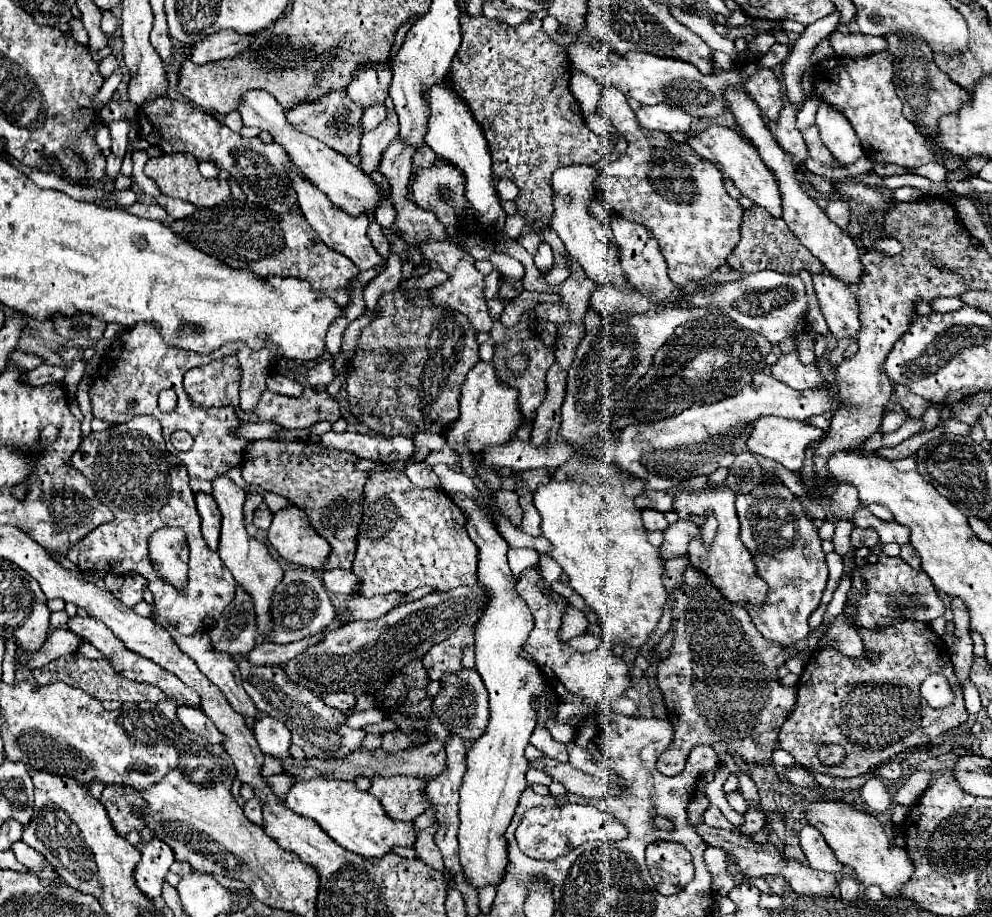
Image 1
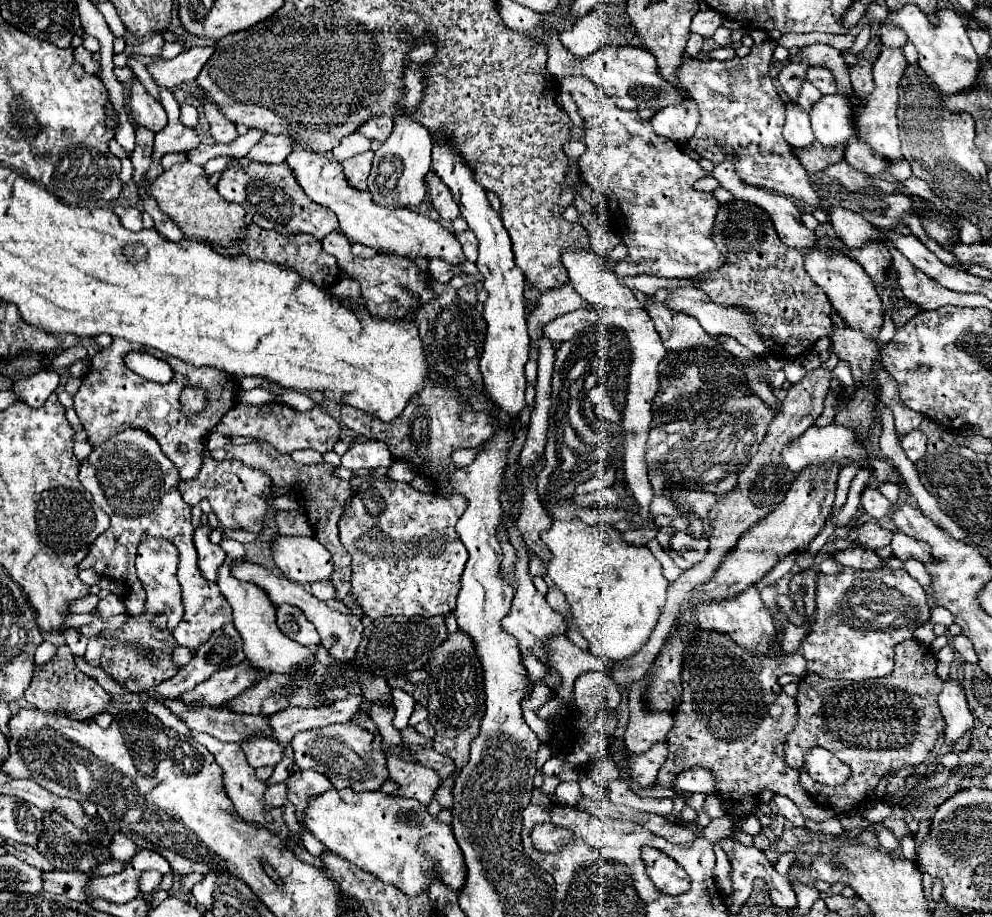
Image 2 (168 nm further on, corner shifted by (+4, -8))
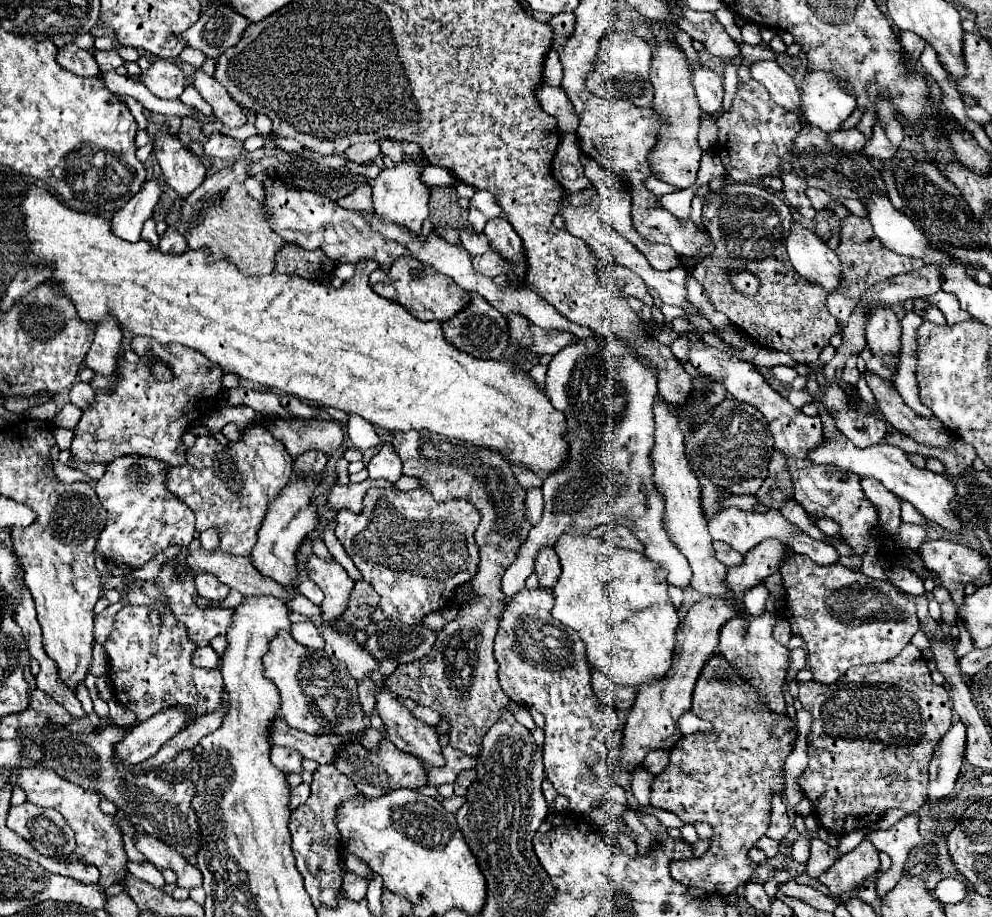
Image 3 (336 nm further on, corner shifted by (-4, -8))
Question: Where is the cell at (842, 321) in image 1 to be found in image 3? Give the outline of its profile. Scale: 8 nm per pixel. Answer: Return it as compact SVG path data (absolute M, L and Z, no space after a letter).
M865 371L863 375L881 407L883 417L897 431L901 431L925 445L943 445L945 447L949 443L949 433L941 425L941 421L937 417L931 417L931 419L919 417L911 407L907 407L891 379L883 379L869 371Z

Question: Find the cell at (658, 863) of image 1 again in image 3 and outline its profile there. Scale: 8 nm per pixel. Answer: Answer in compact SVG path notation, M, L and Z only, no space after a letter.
M713 655L703 665L693 691L691 711L701 719L711 721L711 729L697 731L693 735L683 735L679 743L671 749L667 769L653 779L651 807L671 811L685 823L713 823L713 843L705 857L691 861L673 861L671 877L681 885L693 885L727 895L747 885L757 869L757 863L749 859L747 853L755 845L755 841L759 841L767 831L771 813L771 793L781 793L785 789L783 765L787 755L795 747L797 727L789 715L773 713L767 703L759 699L757 689L751 687L749 681L745 681L723 655Z

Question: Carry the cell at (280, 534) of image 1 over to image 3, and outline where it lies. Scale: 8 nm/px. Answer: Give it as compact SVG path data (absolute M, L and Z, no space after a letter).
M317 555L307 557L305 569L307 569L307 577L311 581L315 581L321 587L321 591L325 593L327 603L321 603L323 617L327 621L337 621L343 615L345 605L349 601L349 595L353 589L353 579L335 559L325 561Z

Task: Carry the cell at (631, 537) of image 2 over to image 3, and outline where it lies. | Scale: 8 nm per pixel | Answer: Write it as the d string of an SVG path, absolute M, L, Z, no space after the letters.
M619 525L613 531L609 531L603 539L613 547L627 547L627 549L635 549L635 551L645 549L641 545L641 541L637 541L637 537L633 537L633 533L627 527L619 527Z

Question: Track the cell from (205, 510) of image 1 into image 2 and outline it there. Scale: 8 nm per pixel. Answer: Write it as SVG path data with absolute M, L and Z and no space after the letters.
M199 525L195 531L195 537L193 537L193 543L197 549L197 567L199 567L201 575L207 577L209 581L217 581L219 567L225 561L225 553L219 545L213 545L209 541L209 535L207 535L209 531L211 531L209 525Z

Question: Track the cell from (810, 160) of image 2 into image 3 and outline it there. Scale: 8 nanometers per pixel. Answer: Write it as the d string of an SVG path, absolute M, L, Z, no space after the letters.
M853 127L853 129L841 131L841 133L829 135L829 141L841 151L861 151L865 145L865 135Z

